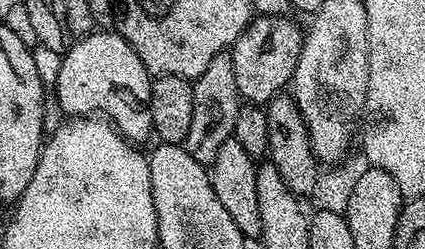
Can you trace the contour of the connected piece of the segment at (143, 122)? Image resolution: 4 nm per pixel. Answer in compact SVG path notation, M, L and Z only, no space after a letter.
M95 29L94 33L71 41L62 54L60 74L52 87L59 108L66 116L101 116L114 126L126 141L142 144L151 137L154 125L150 111L152 76L144 68L144 60L136 56L132 44L117 29Z

